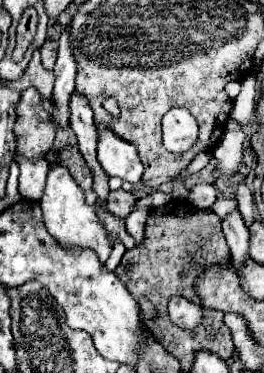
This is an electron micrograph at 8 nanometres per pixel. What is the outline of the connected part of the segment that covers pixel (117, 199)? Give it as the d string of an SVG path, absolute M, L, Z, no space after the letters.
M111 190L109 198L107 198L107 208L111 210L111 214L119 216L119 218L127 218L133 210L135 204L135 194L125 192L125 190Z

